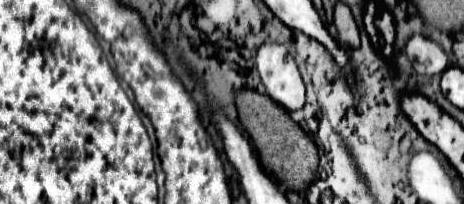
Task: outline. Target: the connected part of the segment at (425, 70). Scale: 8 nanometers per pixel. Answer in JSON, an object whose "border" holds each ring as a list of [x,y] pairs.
{"border":[[[416,34],[408,40],[406,54],[418,74],[436,76],[448,68],[448,58],[446,58],[444,50],[436,42],[432,42],[420,34]]]}

